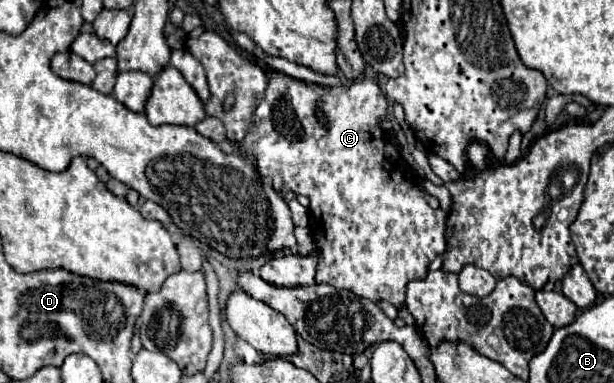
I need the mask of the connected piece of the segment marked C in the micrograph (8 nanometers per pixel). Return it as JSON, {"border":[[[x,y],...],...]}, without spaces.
{"border":[[[273,73],[267,83],[263,101],[253,113],[253,123],[245,139],[239,143],[263,177],[271,177],[277,193],[293,191],[311,199],[313,235],[317,237],[319,267],[317,283],[347,289],[357,297],[371,301],[385,299],[395,307],[405,303],[405,285],[411,279],[423,279],[429,263],[445,251],[445,219],[447,213],[431,209],[421,189],[407,181],[385,155],[385,141],[373,133],[383,133],[377,125],[387,115],[387,99],[377,83],[369,79],[353,81],[341,87],[321,87],[297,81],[285,73]]]}

